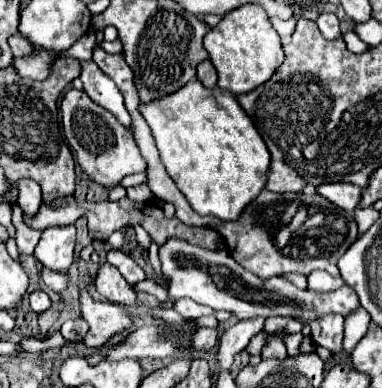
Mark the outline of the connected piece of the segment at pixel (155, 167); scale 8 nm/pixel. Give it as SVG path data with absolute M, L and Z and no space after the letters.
M101 47L93 51L93 61L99 65L99 69L109 75L115 85L119 87L125 107L131 115L131 131L135 135L135 141L141 149L141 155L147 161L147 183L153 195L161 201L169 201L177 209L178 219L181 219L185 225L195 225L195 227L211 227L221 233L225 239L227 235L227 249L231 257L245 267L247 271L255 273L261 279L269 279L273 275L283 275L283 273L303 273L309 275L313 269L323 269L331 273L333 277L339 277L337 261L339 257L349 249L349 245L357 239L357 223L351 213L337 209L331 201L323 199L321 195L303 195L303 193L273 193L269 189L263 189L255 201L251 201L249 207L243 209L241 217L237 221L221 221L217 217L203 217L193 211L189 201L185 201L183 193L173 185L173 179L167 175L151 129L143 121L141 113L137 111L139 105L139 93L133 83L133 71L125 63L123 55L109 55Z

